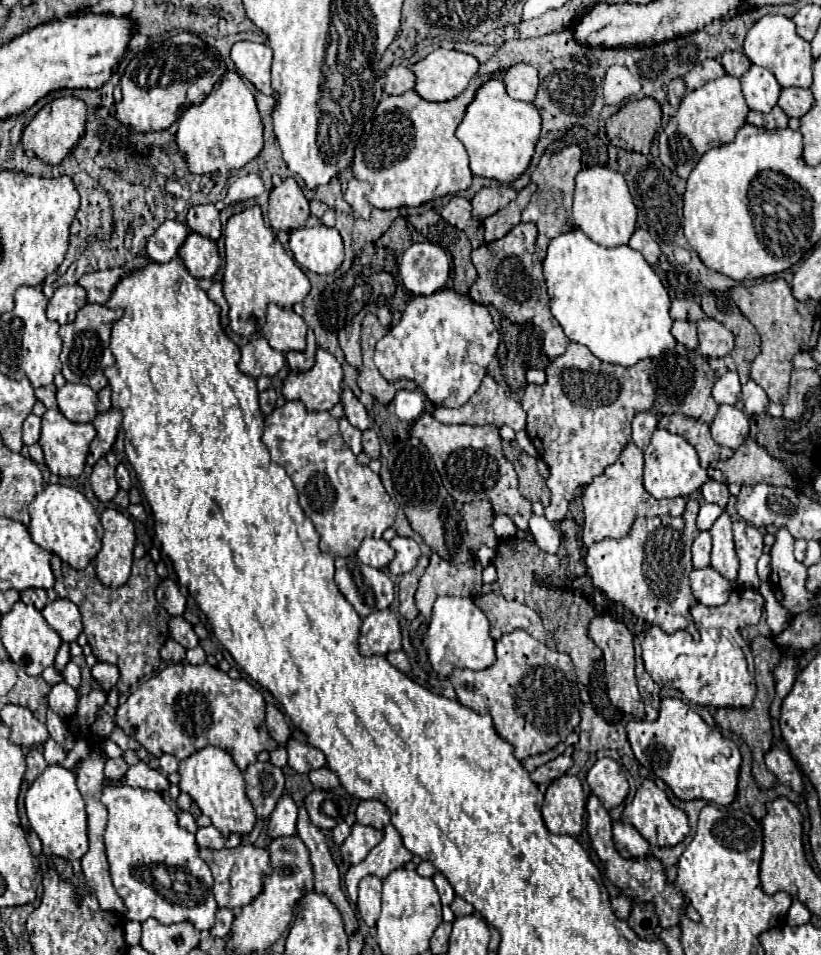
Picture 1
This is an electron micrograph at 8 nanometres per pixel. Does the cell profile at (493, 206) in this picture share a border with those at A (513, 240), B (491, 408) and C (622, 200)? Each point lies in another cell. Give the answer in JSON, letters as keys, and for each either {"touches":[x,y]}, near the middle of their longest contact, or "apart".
{"A":"apart","B":"apart","C":"apart"}

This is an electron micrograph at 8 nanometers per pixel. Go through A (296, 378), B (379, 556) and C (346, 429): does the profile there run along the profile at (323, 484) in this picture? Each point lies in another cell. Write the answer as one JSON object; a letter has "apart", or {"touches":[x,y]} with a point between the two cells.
{"A":{"touches":[305,406]},"B":{"touches":[365,538]},"C":{"touches":[344,439]}}

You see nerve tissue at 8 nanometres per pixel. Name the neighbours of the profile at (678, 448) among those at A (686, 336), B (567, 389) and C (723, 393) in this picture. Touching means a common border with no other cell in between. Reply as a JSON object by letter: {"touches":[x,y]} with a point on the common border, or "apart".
{"A":"apart","B":"apart","C":"apart"}

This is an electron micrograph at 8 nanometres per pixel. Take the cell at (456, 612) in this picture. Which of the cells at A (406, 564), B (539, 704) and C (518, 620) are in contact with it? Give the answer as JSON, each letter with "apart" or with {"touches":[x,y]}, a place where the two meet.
{"A":"apart","B":{"touches":[474,669]},"C":{"touches":[486,618]}}

